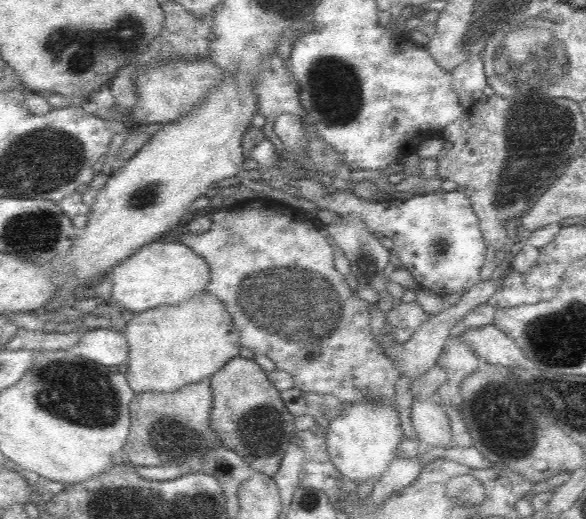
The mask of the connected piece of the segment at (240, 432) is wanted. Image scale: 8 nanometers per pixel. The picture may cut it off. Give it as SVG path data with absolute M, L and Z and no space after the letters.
M233 357L216 373L211 375L212 411L210 411L210 428L218 435L222 446L240 455L254 472L274 476L280 468L282 459L290 448L295 437L295 417L290 414L281 399L280 393L268 379L266 371L262 370L253 359Z

